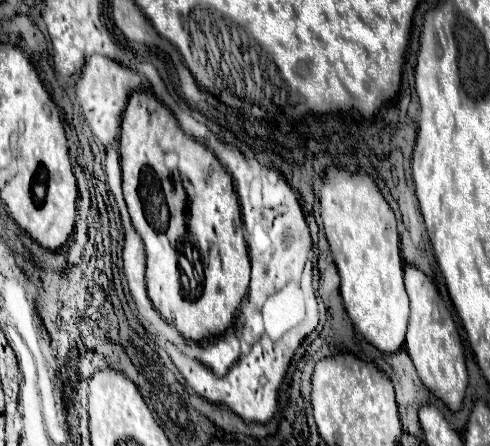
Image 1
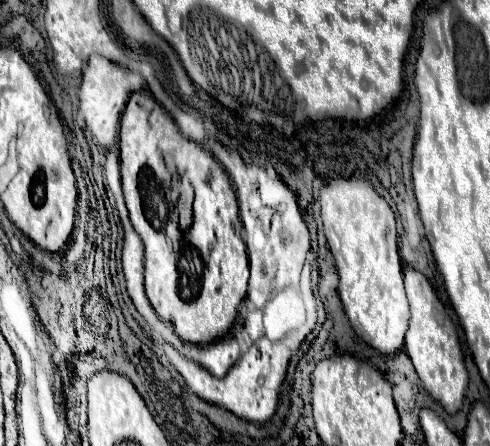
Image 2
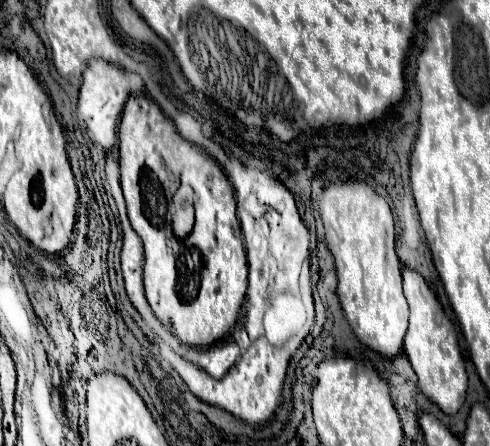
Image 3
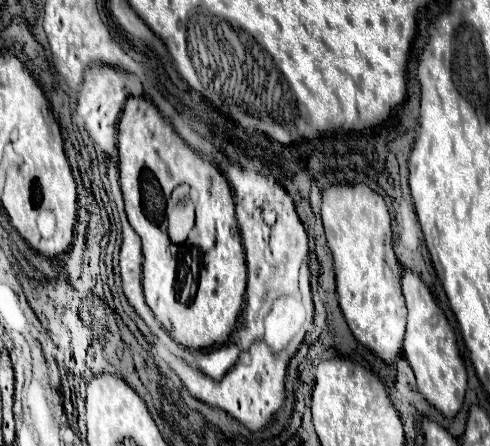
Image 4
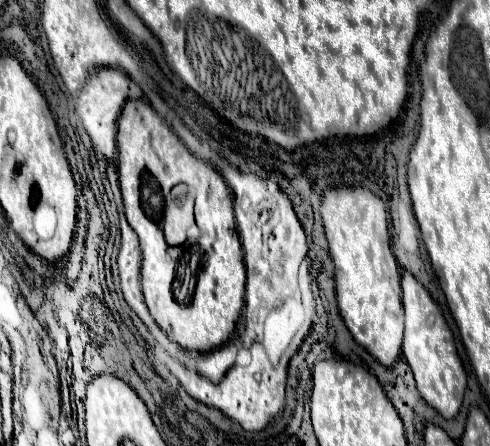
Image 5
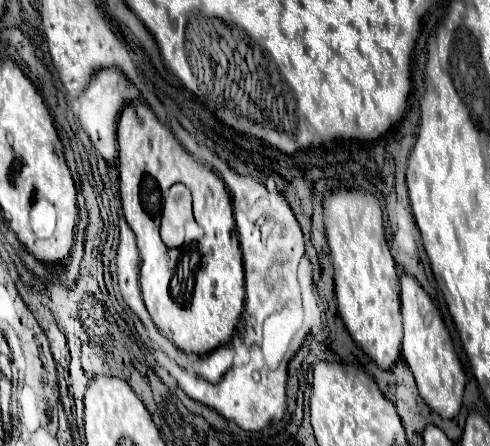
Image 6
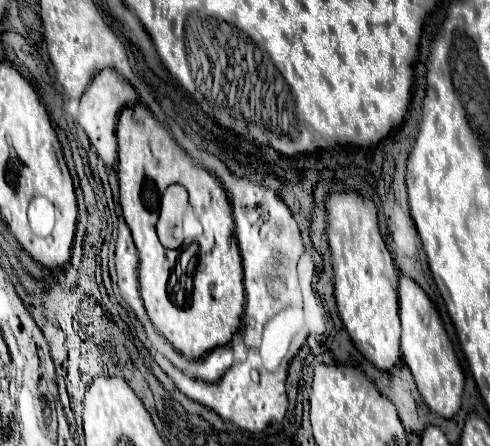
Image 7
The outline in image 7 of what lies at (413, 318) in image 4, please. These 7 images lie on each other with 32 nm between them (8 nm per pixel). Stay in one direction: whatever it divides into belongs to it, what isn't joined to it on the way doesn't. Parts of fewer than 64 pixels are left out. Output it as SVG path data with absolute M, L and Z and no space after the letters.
M400 276L400 320L402 320L402 358L414 374L418 392L428 408L442 418L452 418L460 410L464 390L464 372L454 354L452 342L442 326L440 314L426 292L408 276Z

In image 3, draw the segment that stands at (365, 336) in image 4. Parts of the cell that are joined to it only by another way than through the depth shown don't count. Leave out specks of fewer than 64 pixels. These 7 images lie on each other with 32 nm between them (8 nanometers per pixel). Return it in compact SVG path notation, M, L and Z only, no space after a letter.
M334 182L322 190L320 216L336 264L338 298L350 328L360 342L382 356L400 354L408 328L408 302L402 292L402 266L394 246L396 232L390 206L364 182Z

